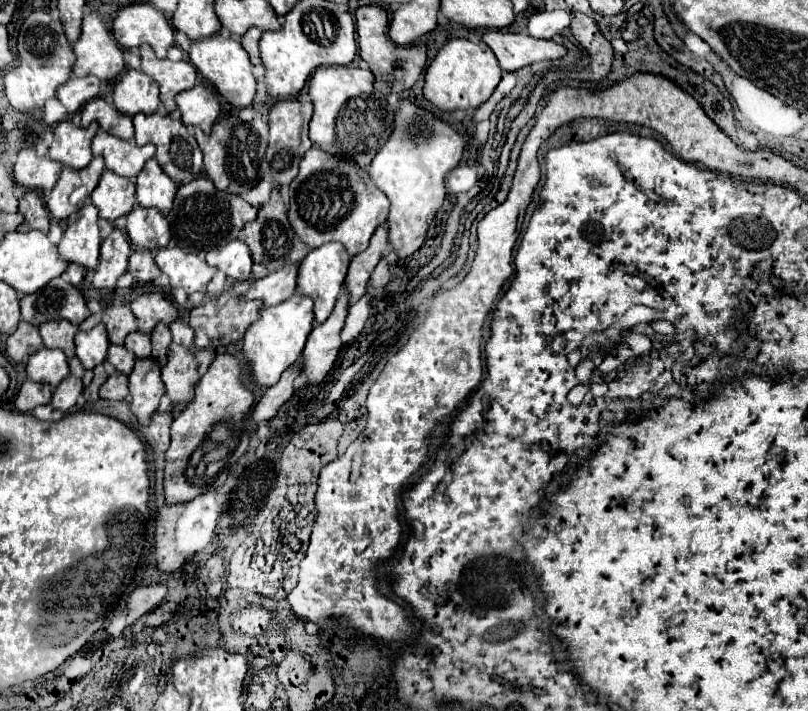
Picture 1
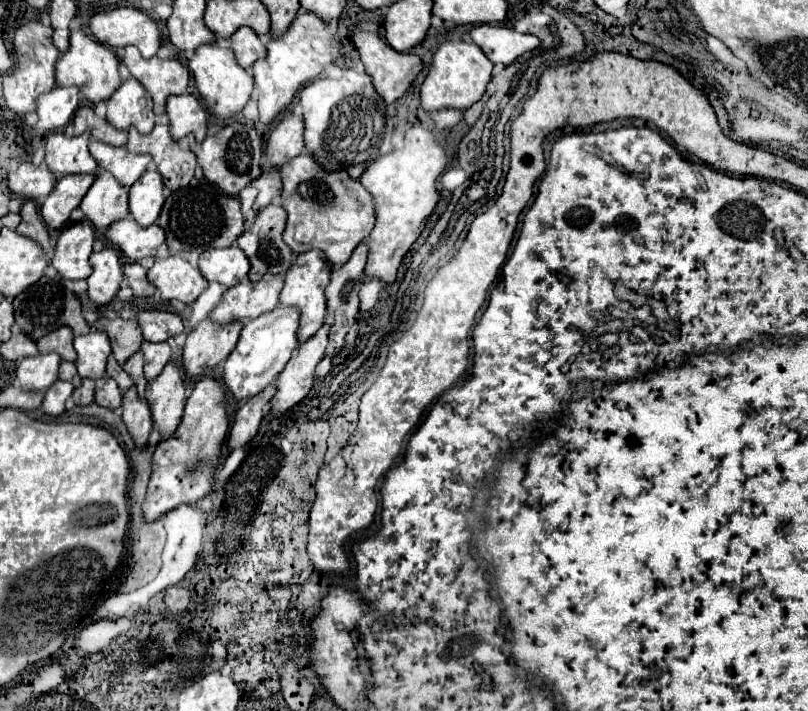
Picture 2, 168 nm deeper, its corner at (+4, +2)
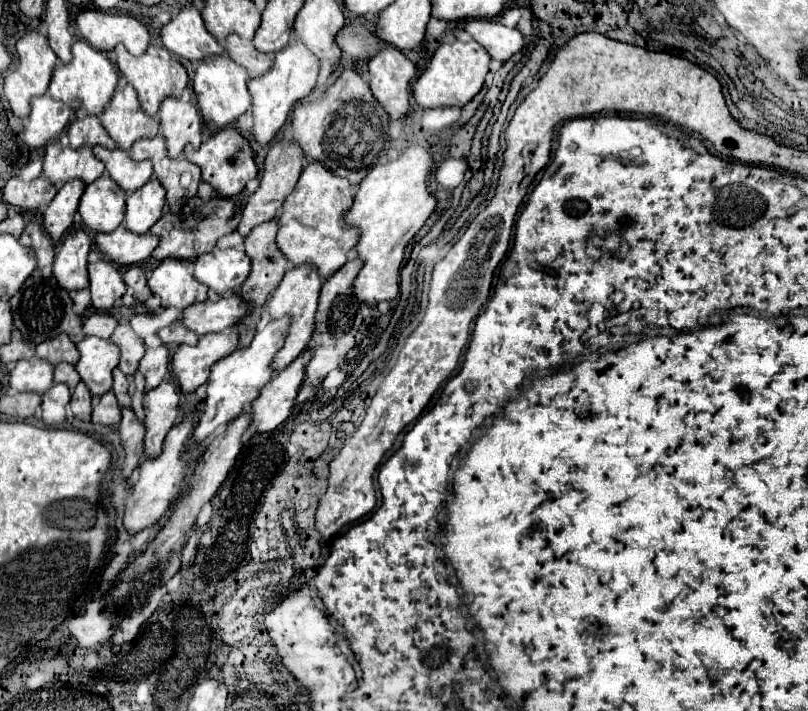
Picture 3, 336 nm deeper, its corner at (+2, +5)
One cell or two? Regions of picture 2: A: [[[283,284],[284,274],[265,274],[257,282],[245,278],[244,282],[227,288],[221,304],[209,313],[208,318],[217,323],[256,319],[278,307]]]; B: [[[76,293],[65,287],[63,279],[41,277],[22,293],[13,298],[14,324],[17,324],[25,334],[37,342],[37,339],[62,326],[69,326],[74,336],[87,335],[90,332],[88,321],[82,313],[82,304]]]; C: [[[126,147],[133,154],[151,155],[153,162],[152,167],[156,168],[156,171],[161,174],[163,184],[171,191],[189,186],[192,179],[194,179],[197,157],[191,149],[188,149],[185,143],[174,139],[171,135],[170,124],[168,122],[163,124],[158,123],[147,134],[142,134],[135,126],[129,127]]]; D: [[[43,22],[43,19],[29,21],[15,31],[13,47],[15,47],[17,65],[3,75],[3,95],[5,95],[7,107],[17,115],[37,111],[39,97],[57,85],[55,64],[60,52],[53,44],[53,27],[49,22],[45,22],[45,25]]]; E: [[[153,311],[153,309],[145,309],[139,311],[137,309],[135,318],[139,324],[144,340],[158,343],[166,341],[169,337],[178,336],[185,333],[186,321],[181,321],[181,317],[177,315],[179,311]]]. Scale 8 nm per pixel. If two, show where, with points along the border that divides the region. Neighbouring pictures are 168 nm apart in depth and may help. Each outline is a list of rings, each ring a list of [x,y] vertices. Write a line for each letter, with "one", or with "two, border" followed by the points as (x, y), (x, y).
A: one
B: one
C: one
D: one
E: one

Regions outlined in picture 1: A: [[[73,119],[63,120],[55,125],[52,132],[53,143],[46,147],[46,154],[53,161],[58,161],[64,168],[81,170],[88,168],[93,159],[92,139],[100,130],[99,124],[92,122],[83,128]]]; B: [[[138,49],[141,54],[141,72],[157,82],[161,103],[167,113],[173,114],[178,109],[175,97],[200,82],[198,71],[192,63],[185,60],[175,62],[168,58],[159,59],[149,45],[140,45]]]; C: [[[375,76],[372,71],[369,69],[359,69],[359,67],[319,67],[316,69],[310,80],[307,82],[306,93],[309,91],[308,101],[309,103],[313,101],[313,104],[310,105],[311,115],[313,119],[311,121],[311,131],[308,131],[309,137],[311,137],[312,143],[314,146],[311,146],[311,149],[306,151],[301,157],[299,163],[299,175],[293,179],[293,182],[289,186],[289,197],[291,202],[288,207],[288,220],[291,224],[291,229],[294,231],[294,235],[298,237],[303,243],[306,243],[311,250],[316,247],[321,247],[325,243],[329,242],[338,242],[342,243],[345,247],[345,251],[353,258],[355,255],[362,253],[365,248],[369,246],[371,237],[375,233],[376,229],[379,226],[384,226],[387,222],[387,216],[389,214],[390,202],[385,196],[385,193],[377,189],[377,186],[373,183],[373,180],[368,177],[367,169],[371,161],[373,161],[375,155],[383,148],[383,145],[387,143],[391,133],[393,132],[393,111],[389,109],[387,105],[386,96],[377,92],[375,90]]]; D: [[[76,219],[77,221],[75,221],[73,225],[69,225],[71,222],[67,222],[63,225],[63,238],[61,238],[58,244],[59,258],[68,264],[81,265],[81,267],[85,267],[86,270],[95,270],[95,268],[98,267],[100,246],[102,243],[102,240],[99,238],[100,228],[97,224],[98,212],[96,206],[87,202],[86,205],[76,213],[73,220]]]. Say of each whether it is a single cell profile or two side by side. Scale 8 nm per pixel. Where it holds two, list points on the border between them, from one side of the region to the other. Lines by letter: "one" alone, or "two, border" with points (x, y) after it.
A: one
B: one
C: two, border (314, 146), (316, 145), (338, 159), (354, 160), (366, 170)
D: one

